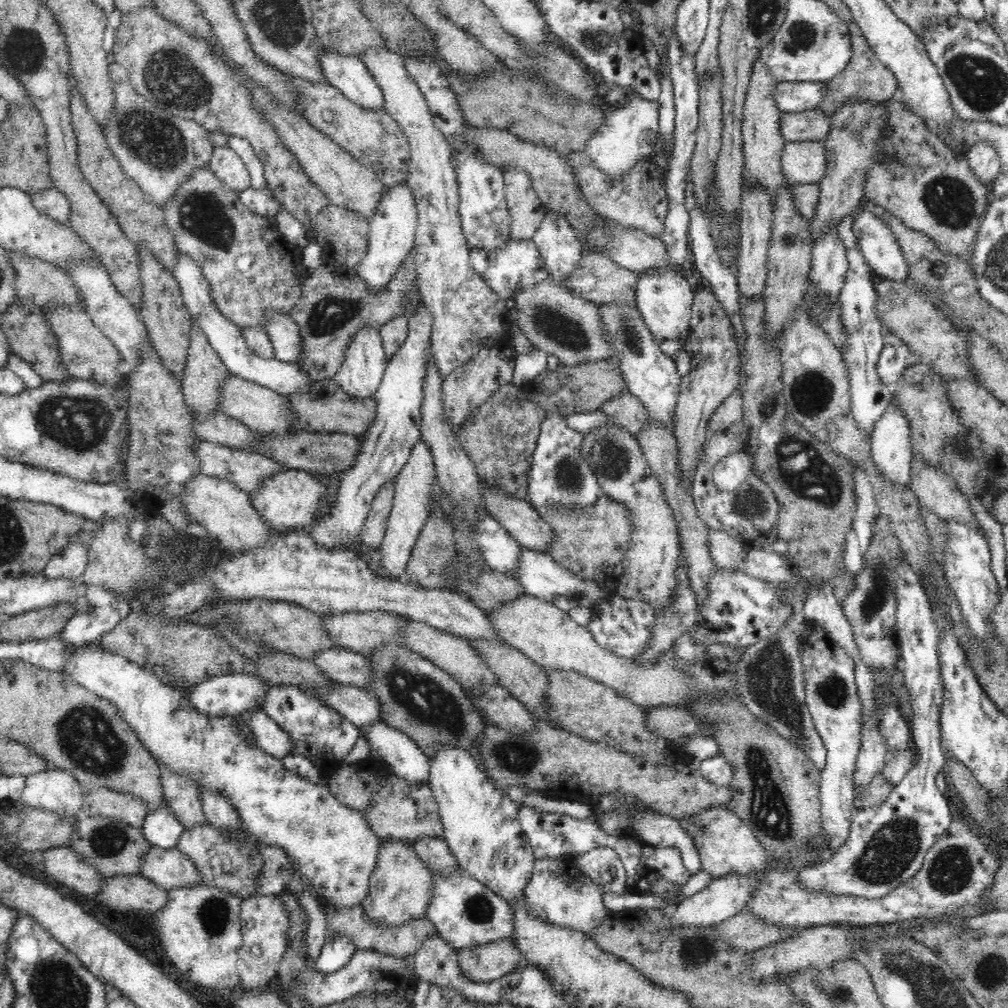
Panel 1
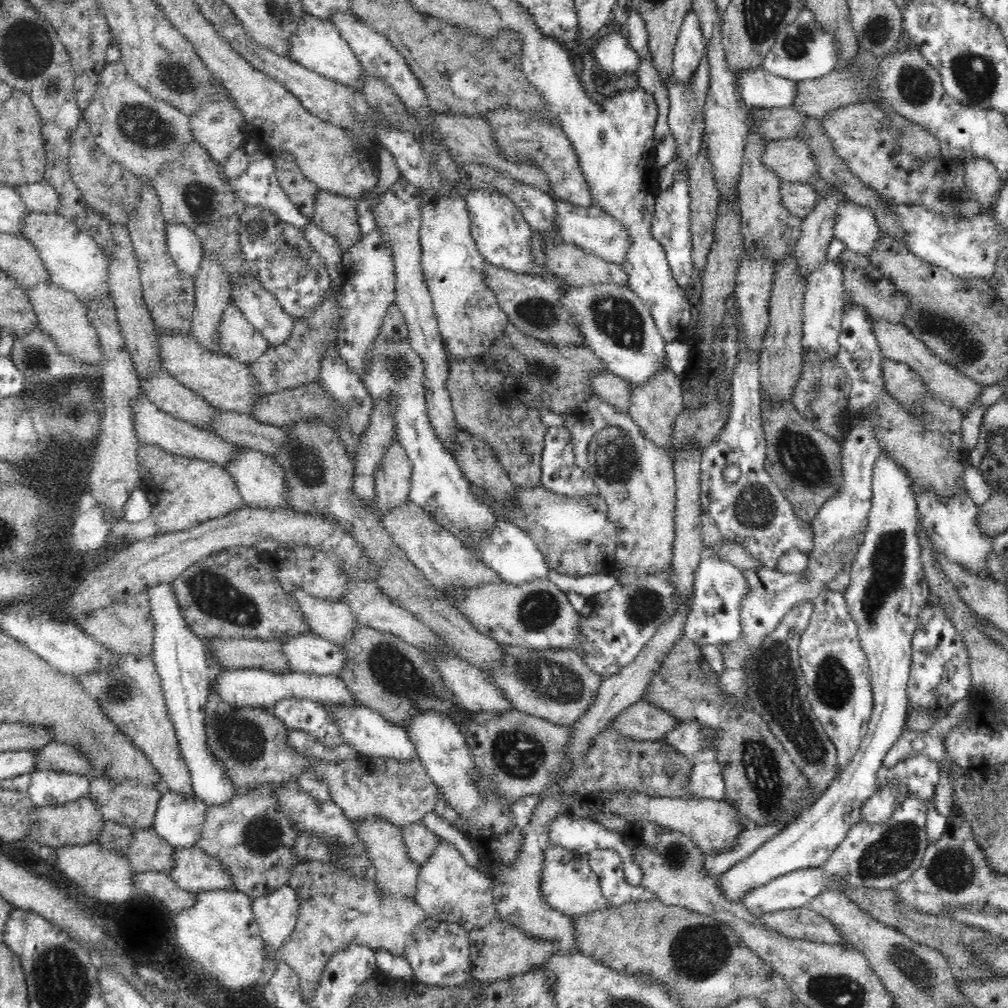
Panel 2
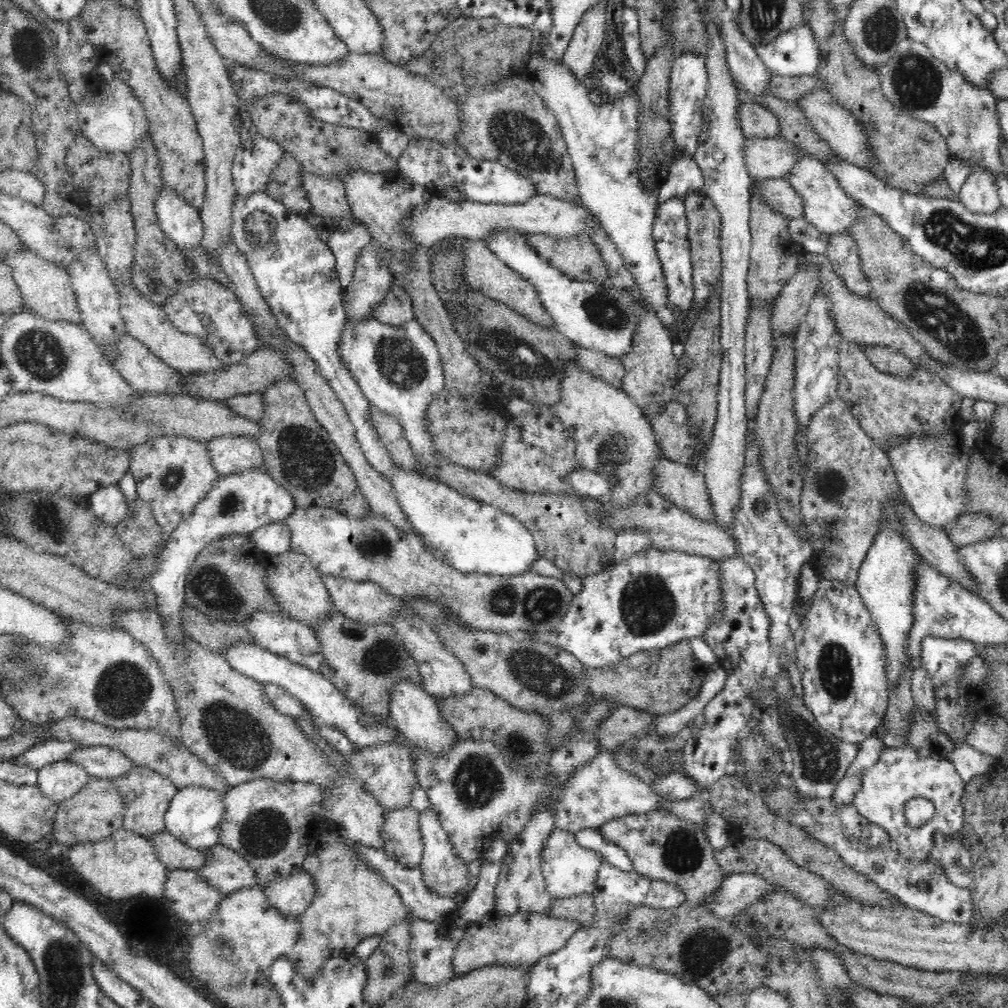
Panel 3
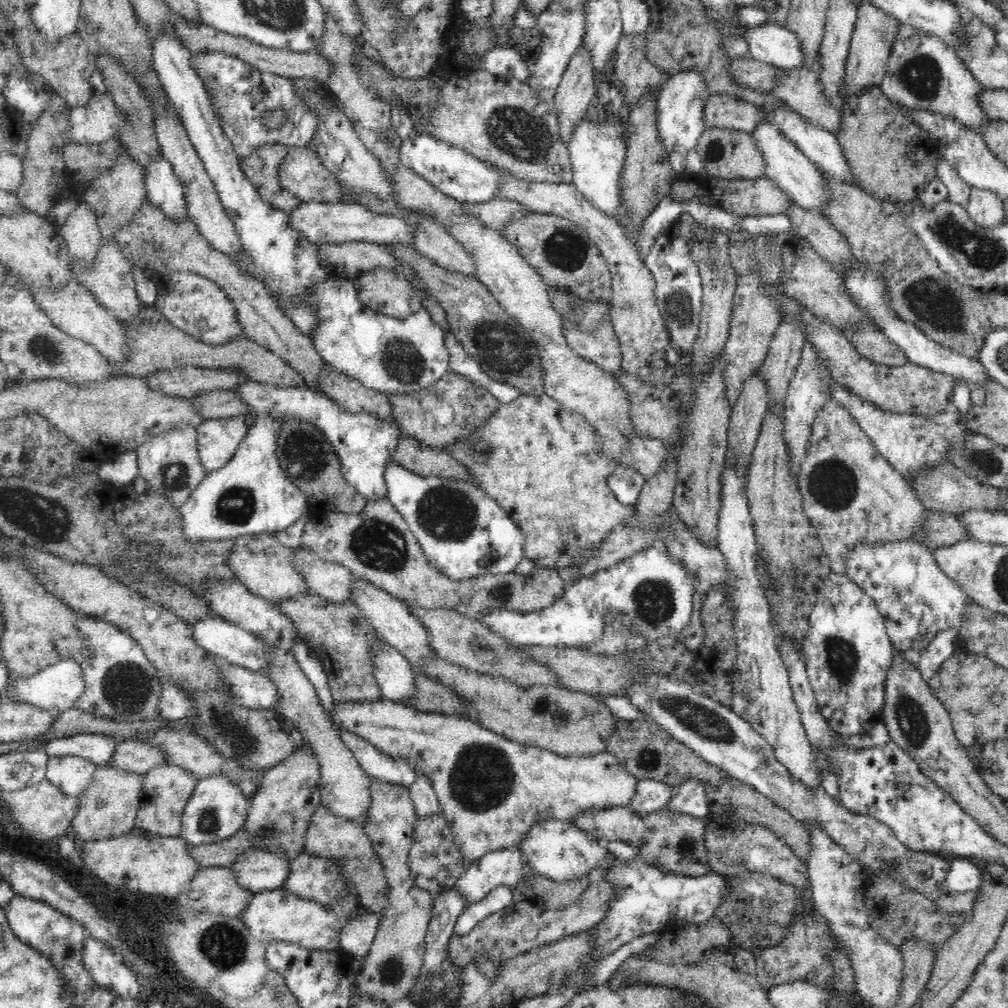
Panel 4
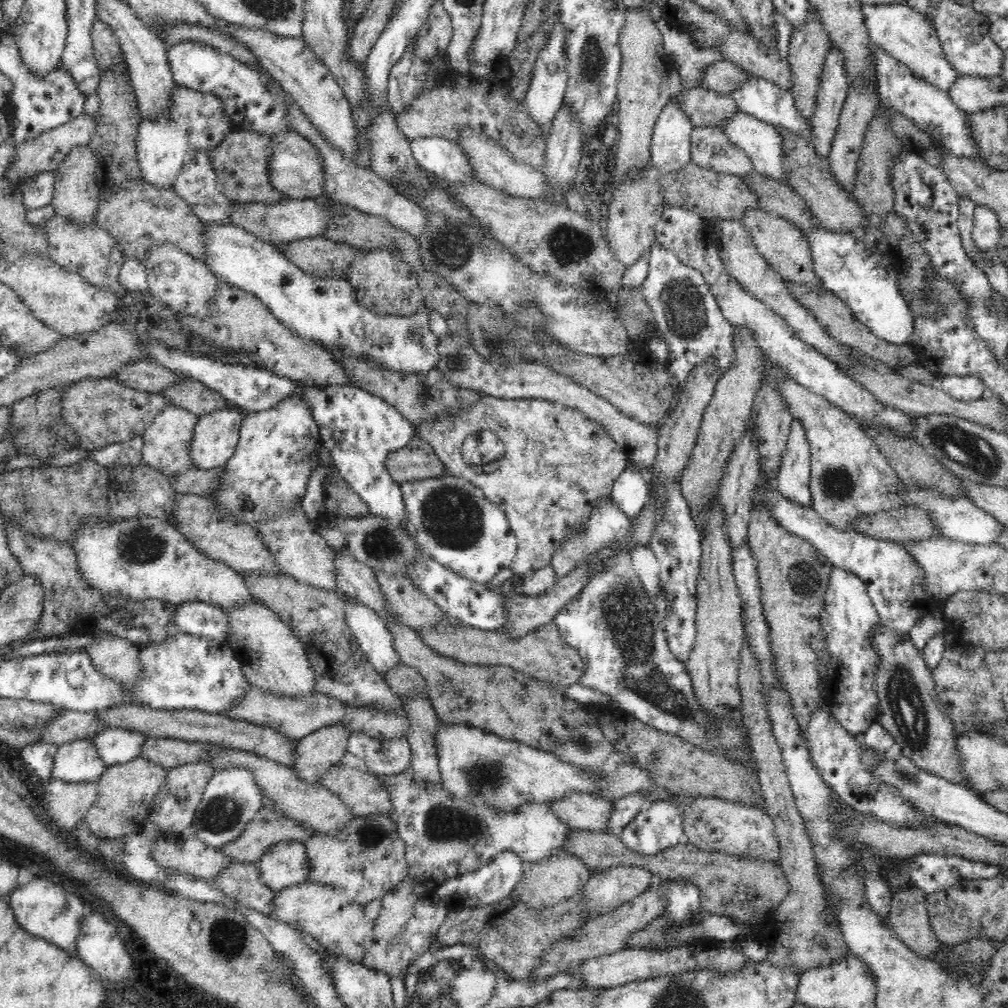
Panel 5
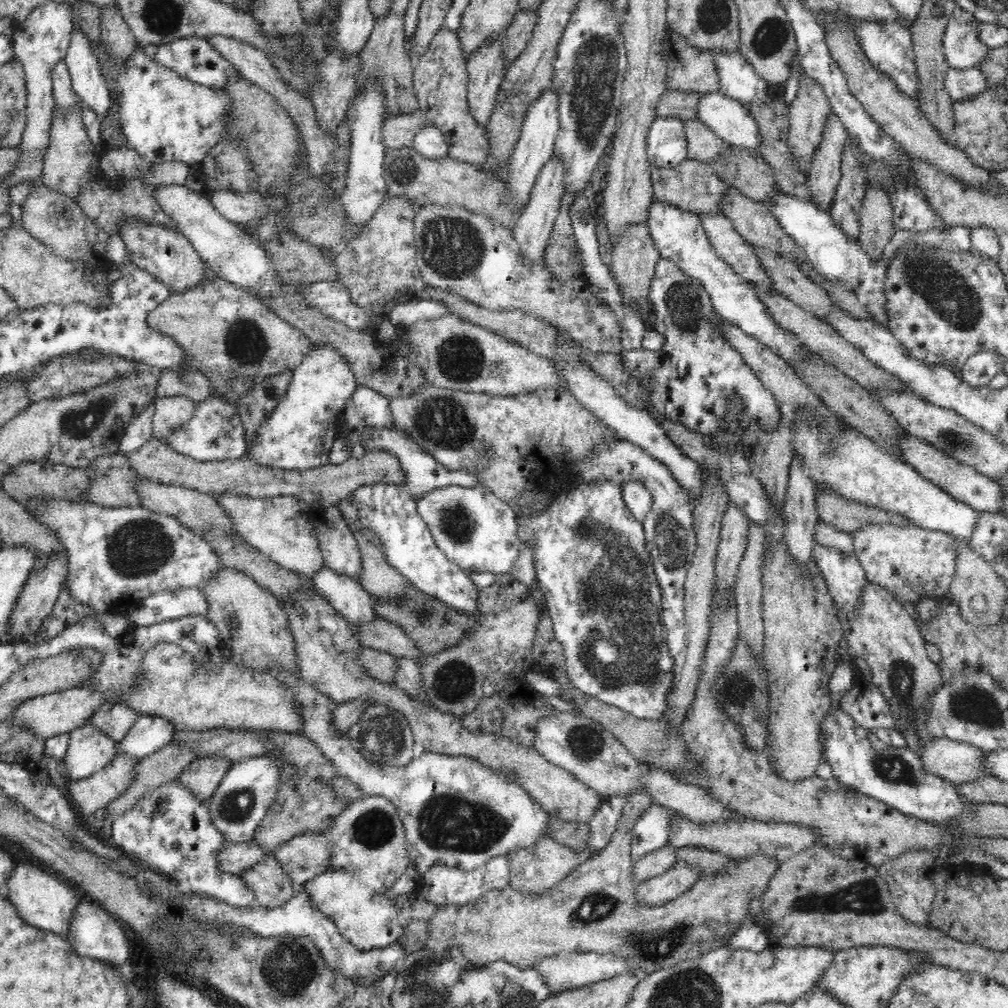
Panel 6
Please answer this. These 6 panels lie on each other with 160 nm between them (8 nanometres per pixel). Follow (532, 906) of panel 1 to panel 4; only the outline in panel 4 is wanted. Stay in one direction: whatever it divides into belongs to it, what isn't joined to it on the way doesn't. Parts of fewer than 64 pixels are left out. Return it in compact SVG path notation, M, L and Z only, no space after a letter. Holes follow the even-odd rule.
M551 819L536 824L520 845L523 858L532 872L546 876L554 882L570 882L574 878L586 876L598 868L608 855L604 843L596 841L574 823L564 823Z

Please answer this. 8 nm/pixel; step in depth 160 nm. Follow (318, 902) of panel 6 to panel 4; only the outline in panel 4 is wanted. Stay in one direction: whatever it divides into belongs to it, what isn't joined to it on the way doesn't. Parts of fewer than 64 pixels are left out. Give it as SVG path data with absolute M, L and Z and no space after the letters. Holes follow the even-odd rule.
M283 888L253 894L250 906L238 916L250 929L253 937L266 945L272 942L293 942L312 950L340 951L339 940L342 926L337 916L321 903L298 899Z

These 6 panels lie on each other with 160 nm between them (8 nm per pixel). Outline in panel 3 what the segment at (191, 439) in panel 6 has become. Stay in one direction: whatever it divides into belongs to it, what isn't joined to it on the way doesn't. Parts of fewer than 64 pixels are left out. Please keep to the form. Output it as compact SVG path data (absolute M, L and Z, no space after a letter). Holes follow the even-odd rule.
M251 436L212 438L208 441L208 453L214 468L224 476L265 466L259 439Z

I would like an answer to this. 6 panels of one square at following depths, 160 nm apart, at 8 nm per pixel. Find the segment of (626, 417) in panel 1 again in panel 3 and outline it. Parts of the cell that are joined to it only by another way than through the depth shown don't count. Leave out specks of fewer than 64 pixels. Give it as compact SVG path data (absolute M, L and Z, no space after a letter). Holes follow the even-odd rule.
M577 348L577 366L618 390L622 388L625 369L620 359L610 358L600 351Z

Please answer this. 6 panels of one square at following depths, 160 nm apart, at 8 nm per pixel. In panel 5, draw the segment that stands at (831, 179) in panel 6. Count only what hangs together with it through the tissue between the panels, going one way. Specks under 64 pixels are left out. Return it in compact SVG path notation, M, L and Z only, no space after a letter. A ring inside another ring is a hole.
M832 47L824 61L821 80L816 95L812 123L812 139L816 155L827 159L838 130L839 118L849 91L846 63L838 49Z

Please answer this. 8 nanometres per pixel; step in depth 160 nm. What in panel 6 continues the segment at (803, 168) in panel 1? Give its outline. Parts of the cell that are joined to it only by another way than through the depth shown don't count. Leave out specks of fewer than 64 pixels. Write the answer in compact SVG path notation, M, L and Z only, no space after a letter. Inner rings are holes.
M700 119L684 121L687 138L687 158L714 162L726 154L729 144L718 138Z

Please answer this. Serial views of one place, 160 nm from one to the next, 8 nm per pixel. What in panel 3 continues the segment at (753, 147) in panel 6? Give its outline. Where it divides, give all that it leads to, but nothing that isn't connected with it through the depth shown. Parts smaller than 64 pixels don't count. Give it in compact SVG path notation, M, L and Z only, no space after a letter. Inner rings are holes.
M794 144L794 153L798 157L798 162L784 177L790 181L790 185L794 187L798 196L804 201L806 220L824 234L848 235L848 228L856 222L856 216L858 216L858 209L856 209L858 202L842 189L838 179L832 176L826 165L820 162L819 159L808 155L803 147L796 144Z

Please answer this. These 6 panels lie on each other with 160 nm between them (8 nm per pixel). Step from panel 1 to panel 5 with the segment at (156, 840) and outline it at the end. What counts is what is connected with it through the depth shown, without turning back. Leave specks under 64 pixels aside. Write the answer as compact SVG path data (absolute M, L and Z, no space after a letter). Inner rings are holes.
M231 767L216 771L210 778L202 802L198 804L194 820L189 829L206 846L223 847L228 842L234 842L243 834L246 826L266 804L264 795L256 783L256 777L242 767Z

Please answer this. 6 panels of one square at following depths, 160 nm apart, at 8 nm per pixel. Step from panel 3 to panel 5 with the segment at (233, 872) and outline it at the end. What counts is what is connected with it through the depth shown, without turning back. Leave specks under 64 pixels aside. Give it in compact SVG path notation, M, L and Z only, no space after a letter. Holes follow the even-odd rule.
M299 841L278 842L278 844L270 846L263 857L255 862L255 865L261 874L262 882L274 891L306 883L307 874L310 870L304 843Z

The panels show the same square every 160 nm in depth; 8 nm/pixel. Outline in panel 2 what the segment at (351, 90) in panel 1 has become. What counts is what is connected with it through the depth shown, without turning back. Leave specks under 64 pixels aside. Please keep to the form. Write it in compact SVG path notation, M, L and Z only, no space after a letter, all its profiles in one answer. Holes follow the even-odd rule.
M304 12L302 20L298 24L298 32L290 38L290 44L290 58L305 66L308 70L325 76L325 78L340 85L352 87L355 91L361 88L364 68L332 21L322 20Z

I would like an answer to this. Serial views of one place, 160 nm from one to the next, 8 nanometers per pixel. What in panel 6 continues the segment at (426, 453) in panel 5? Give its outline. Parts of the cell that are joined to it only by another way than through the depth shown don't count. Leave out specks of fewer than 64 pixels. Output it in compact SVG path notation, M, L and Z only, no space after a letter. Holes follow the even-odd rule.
M150 438L140 450L136 450L126 457L128 457L128 463L132 469L141 477L154 482L183 486L213 496L226 494L226 492L243 494L250 498L266 499L273 496L292 495L306 501L309 506L316 502L323 506L326 504L334 506L343 498L352 496L359 486L374 484L378 481L399 485L404 485L406 482L406 475L404 475L404 469L400 467L398 457L380 449L368 450L362 457L352 456L342 464L334 465L328 462L324 466L310 468L310 470L282 470L281 468L262 466L252 462L246 456L198 462L170 448L166 439L158 438Z

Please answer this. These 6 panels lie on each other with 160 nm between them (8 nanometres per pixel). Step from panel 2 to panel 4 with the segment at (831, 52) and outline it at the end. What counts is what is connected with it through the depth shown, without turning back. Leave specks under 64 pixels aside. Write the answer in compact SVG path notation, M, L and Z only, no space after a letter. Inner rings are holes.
M738 8L732 12L730 22L713 22L722 36L734 35L741 37L744 35L749 46L749 56L760 62L769 63L777 69L794 70L802 68L804 63L804 53L802 53L802 43L796 34L776 24L760 24L758 26L741 26L737 17Z

